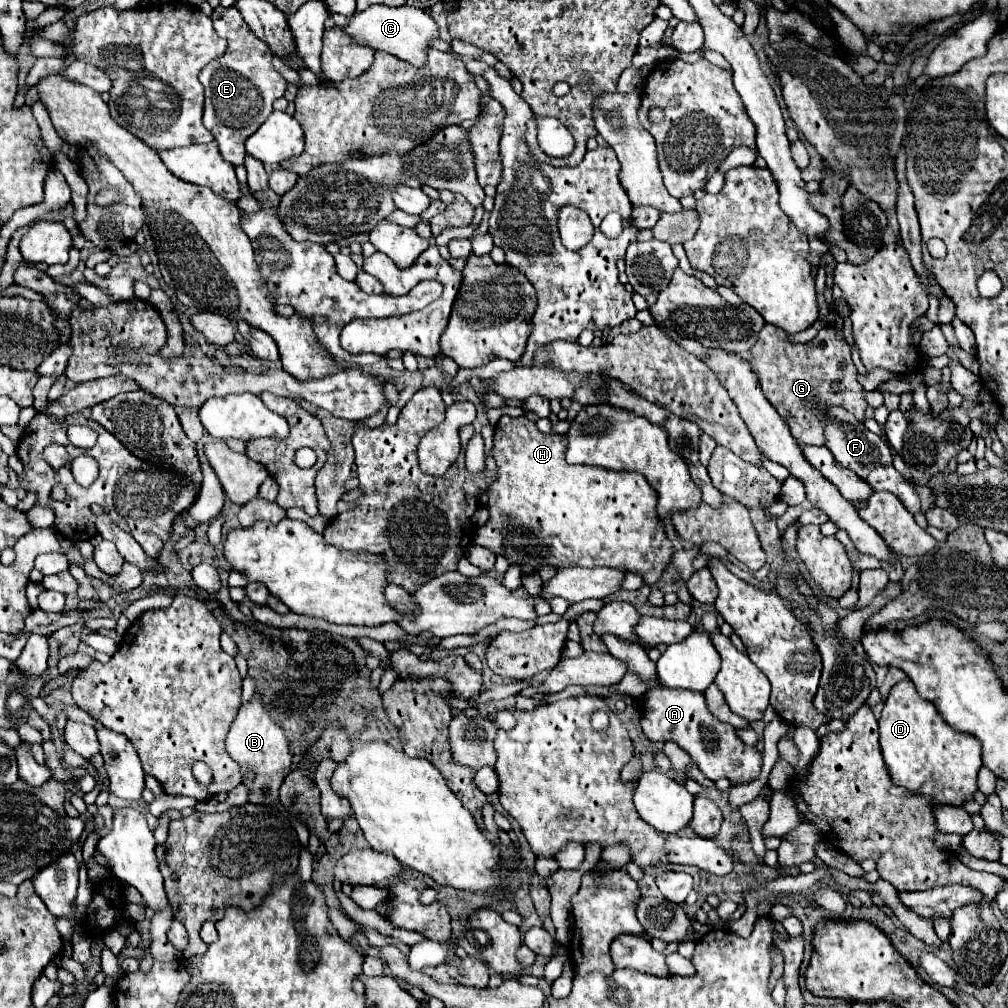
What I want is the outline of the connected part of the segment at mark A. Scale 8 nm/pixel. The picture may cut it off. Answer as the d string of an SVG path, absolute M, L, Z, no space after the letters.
M658 686L644 694L642 710L644 716L640 724L644 734L652 742L666 742L666 740L676 742L680 748L684 748L690 754L692 762L702 770L706 778L718 780L724 776L730 780L732 786L738 786L738 784L750 784L760 776L762 752L756 746L746 746L738 738L736 728L712 716L706 698L700 692L696 694L688 690L670 690Z

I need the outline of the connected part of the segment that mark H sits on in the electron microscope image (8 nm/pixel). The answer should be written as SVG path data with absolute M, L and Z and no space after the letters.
M502 416L496 424L496 432L494 432L494 458L498 464L498 480L496 484L492 484L492 488L488 488L488 512L490 518L484 526L478 528L476 532L476 544L492 550L494 554L500 554L508 560L510 566L520 566L522 574L532 574L534 570L546 566L552 566L556 570L560 568L570 568L570 566L616 566L616 568L624 568L628 572L636 572L644 578L646 584L656 584L658 578L662 576L664 568L670 562L672 556L672 544L664 534L664 526L656 514L656 490L646 482L646 478L642 474L636 472L612 472L612 470L602 470L596 466L570 466L564 460L564 436L560 434L542 434L536 424L532 420L528 420L526 416L520 418L510 418L510 416Z

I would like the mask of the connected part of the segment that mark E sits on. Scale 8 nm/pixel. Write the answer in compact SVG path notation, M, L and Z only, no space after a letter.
M218 6L212 14L212 22L214 30L228 40L228 50L200 72L200 82L206 88L204 126L214 134L222 158L232 166L242 166L246 158L244 142L272 114L272 102L284 96L288 82L272 66L273 53L268 44L254 36L234 6Z

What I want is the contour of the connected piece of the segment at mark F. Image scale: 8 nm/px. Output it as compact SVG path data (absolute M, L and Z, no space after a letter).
M828 408L826 412L826 420L824 420L824 436L826 436L826 448L834 454L834 458L848 470L852 470L856 476L860 476L864 482L868 482L874 490L886 490L886 492L892 492L896 494L902 504L912 512L920 512L920 498L914 490L912 484L908 484L900 472L892 466L892 452L890 452L890 446L888 442L870 432L860 420L854 420L852 414L848 414L848 410L844 408Z

